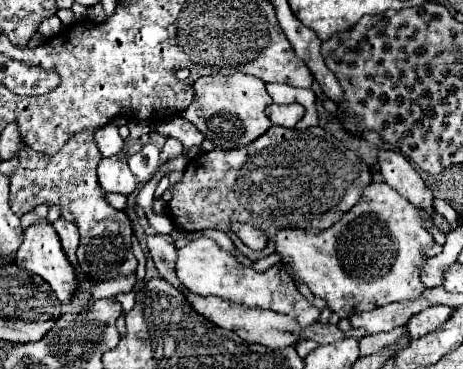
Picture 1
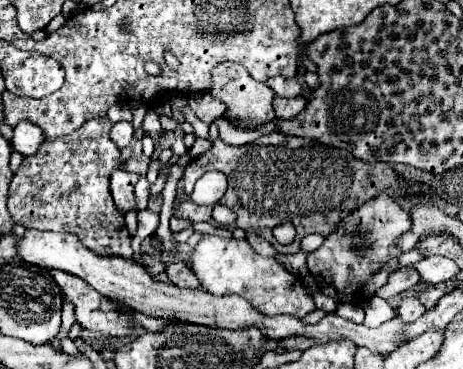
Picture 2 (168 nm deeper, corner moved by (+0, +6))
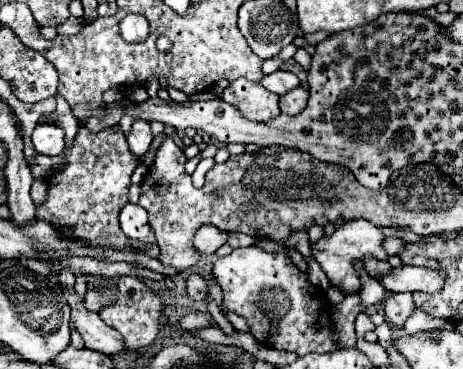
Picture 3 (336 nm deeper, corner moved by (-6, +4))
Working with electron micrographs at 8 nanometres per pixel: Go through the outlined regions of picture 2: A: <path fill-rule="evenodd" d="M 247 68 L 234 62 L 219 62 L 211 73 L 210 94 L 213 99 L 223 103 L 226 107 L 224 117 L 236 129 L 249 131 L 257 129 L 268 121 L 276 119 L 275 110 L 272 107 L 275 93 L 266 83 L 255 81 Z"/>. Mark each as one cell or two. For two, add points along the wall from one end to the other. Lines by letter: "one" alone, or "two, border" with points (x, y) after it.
A: one

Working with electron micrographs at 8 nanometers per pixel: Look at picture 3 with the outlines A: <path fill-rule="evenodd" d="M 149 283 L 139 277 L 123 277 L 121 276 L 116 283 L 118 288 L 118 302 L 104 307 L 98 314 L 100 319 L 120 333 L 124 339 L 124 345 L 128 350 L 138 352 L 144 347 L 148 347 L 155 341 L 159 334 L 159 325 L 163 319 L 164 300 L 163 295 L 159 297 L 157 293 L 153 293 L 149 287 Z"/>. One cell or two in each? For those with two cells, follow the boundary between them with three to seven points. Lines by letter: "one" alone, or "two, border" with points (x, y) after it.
A: one

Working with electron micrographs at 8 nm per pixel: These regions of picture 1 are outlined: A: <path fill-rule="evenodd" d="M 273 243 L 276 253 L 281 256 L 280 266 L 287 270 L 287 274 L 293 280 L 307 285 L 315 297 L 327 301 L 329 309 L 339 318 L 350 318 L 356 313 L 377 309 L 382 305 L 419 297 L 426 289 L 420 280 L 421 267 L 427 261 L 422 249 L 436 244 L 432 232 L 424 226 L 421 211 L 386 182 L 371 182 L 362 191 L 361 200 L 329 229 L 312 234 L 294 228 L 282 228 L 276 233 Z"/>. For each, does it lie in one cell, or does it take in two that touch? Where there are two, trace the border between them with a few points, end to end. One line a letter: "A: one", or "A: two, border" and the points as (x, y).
A: one

